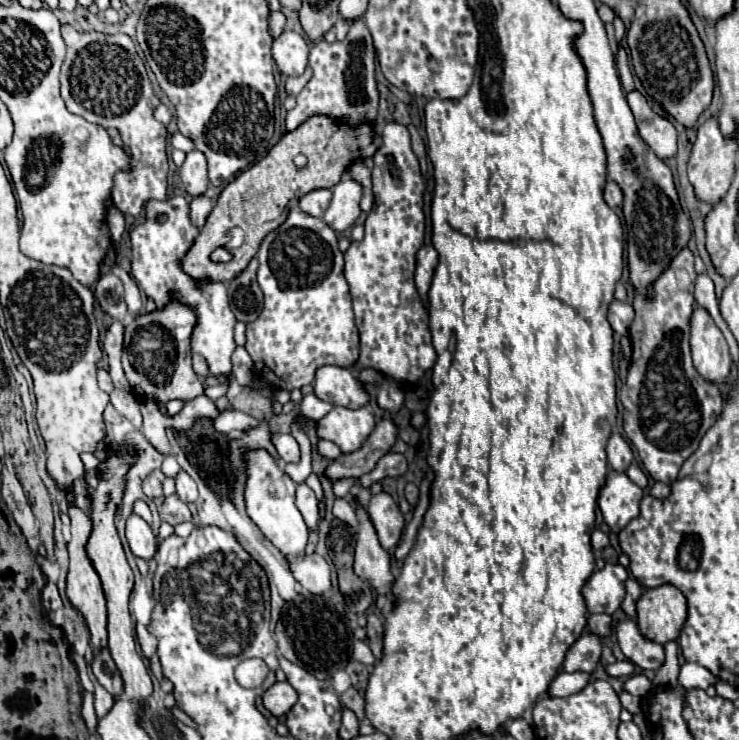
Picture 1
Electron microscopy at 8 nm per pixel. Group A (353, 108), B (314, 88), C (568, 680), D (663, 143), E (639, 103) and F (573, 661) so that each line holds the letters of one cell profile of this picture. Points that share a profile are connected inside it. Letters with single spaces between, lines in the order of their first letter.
A B
C
D E
F

